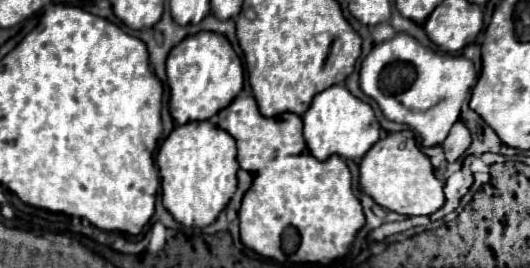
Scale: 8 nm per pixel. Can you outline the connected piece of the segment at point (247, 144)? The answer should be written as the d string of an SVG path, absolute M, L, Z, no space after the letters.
M237 97L229 107L217 113L217 125L227 131L237 141L237 163L241 169L249 173L261 171L273 157L279 153L283 155L301 155L308 153L305 139L303 139L303 121L299 115L283 113L279 117L263 117L257 109L253 97Z

